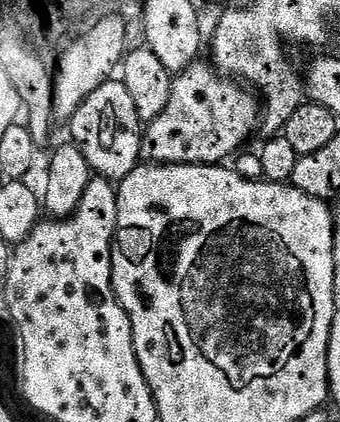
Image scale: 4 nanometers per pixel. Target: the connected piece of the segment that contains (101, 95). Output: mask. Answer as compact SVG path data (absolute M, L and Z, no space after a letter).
M107 82L79 106L79 110L68 121L67 128L73 131L72 143L83 150L90 168L98 177L119 182L141 160L141 137L143 122L135 110L135 102L131 94L127 94L127 86L120 82Z

